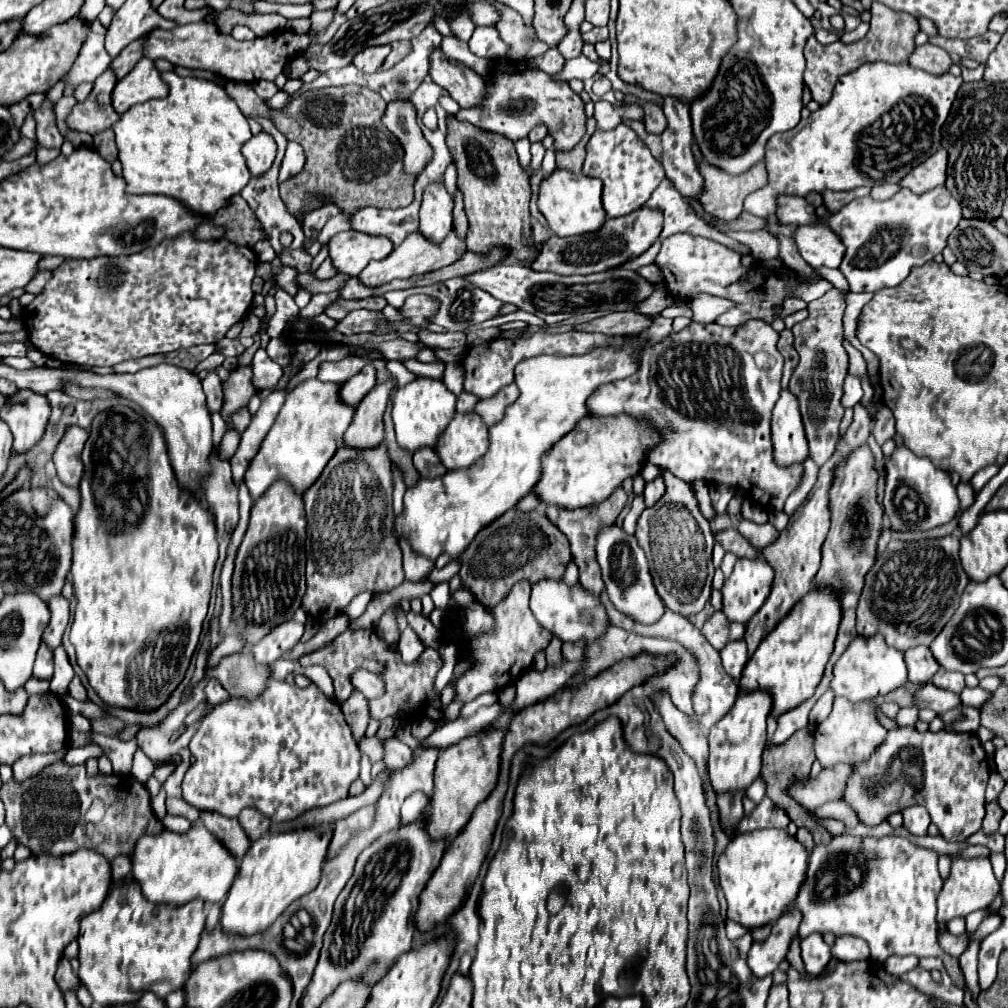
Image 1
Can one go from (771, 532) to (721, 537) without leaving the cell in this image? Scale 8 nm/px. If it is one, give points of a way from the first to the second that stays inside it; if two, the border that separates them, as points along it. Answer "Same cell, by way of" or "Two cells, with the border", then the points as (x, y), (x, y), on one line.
Two cells, with the border (736, 525), (740, 534), (754, 548), (757, 548), (757, 551), (761, 551)

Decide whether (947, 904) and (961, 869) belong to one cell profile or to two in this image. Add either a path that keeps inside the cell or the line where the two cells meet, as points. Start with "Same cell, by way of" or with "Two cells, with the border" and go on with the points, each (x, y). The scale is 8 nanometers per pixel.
Same cell, by way of (956, 871)

